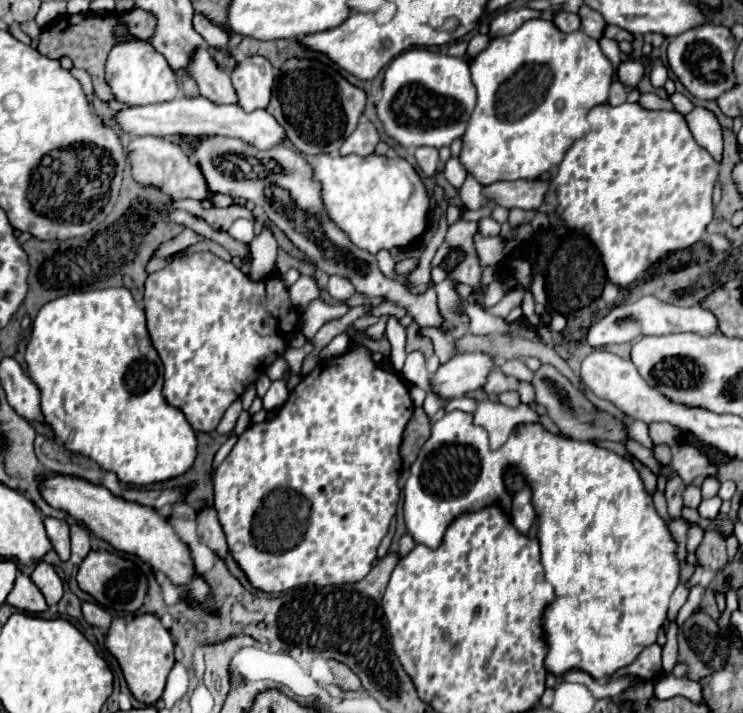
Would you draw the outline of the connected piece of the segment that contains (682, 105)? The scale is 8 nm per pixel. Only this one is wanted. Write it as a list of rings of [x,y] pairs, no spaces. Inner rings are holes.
[[[678,92],[670,94],[670,102],[672,102],[674,108],[676,108],[678,112],[682,112],[682,114],[686,114],[686,112],[690,112],[690,110],[694,108],[694,104],[692,104],[686,96],[682,96],[682,94],[678,94]]]

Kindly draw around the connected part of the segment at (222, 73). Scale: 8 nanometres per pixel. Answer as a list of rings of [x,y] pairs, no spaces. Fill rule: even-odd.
[[[200,48],[190,64],[192,78],[198,82],[200,94],[214,104],[238,104],[238,94],[230,82],[228,70],[220,70],[212,60],[212,54]]]

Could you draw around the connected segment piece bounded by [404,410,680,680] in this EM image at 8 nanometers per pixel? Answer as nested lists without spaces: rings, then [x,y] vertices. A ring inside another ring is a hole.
[[[454,410],[454,412],[448,412],[444,418],[440,418],[438,422],[432,424],[432,434],[428,438],[428,442],[422,446],[416,462],[412,464],[410,468],[410,478],[406,480],[406,486],[404,486],[404,520],[406,520],[406,528],[408,532],[412,534],[414,542],[416,544],[426,544],[430,548],[438,548],[440,542],[442,542],[442,536],[448,528],[448,524],[460,516],[462,512],[470,512],[470,510],[480,510],[492,502],[498,502],[508,514],[510,514],[510,506],[512,506],[512,496],[506,494],[504,490],[504,470],[508,466],[518,466],[520,472],[526,476],[528,484],[532,486],[532,504],[536,508],[536,516],[538,516],[538,540],[540,540],[540,550],[542,550],[542,566],[544,566],[544,578],[554,586],[556,590],[556,598],[554,602],[546,608],[544,612],[544,632],[546,632],[546,640],[548,640],[548,654],[546,654],[546,670],[554,676],[562,676],[564,672],[570,672],[570,670],[582,670],[586,674],[590,674],[594,680],[600,680],[600,678],[608,678],[612,676],[614,672],[618,672],[620,668],[626,668],[630,666],[638,656],[640,652],[654,644],[656,638],[658,638],[658,632],[660,628],[664,626],[666,618],[668,618],[668,602],[670,602],[670,596],[672,592],[676,590],[676,586],[680,584],[680,560],[676,556],[676,548],[678,544],[674,542],[666,522],[660,518],[660,514],[656,512],[654,504],[652,504],[652,494],[646,490],[638,470],[634,468],[632,462],[624,460],[622,456],[618,456],[616,452],[612,450],[606,450],[606,448],[598,448],[590,442],[578,442],[578,440],[566,440],[566,438],[560,438],[556,434],[550,434],[546,432],[540,424],[520,424],[514,428],[512,436],[508,438],[508,442],[498,448],[498,450],[490,450],[488,446],[488,438],[486,438],[486,430],[480,428],[480,426],[474,426],[472,424],[472,414],[466,414],[466,412],[460,412],[460,410]]]

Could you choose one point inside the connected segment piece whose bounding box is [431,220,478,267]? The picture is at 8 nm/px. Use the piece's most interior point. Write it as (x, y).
(460, 235)

